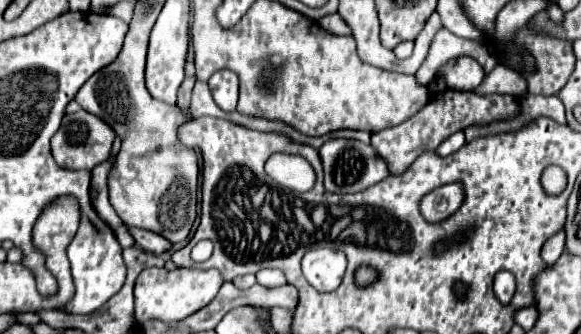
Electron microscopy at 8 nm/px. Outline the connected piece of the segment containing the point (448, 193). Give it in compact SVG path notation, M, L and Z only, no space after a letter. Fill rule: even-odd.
M446 184L426 194L420 202L420 212L428 222L448 218L464 201L464 190L458 184Z

